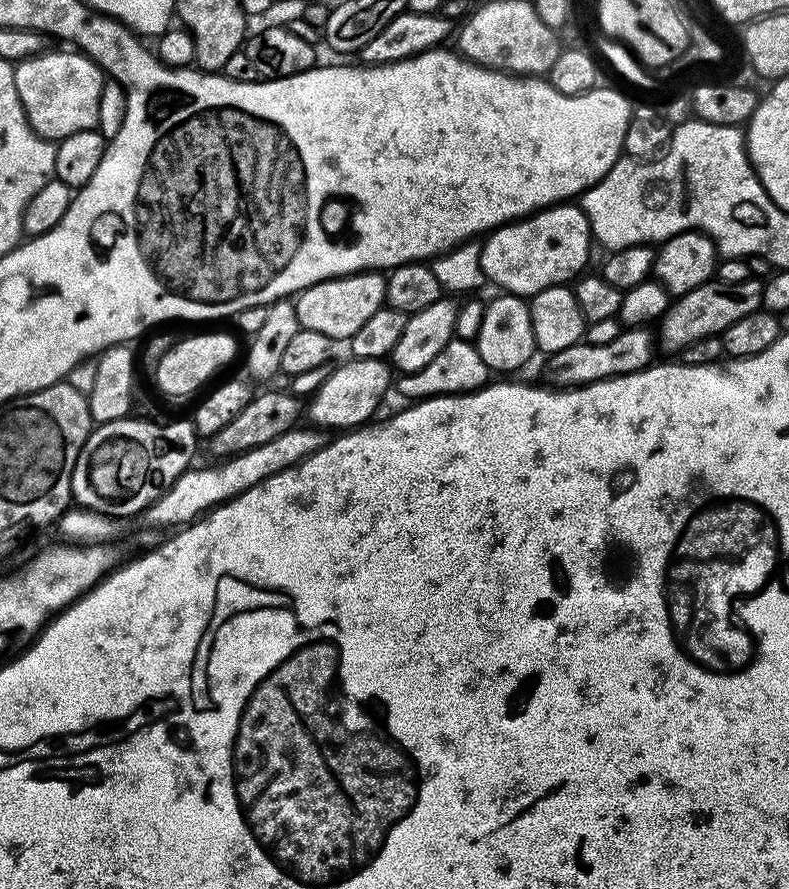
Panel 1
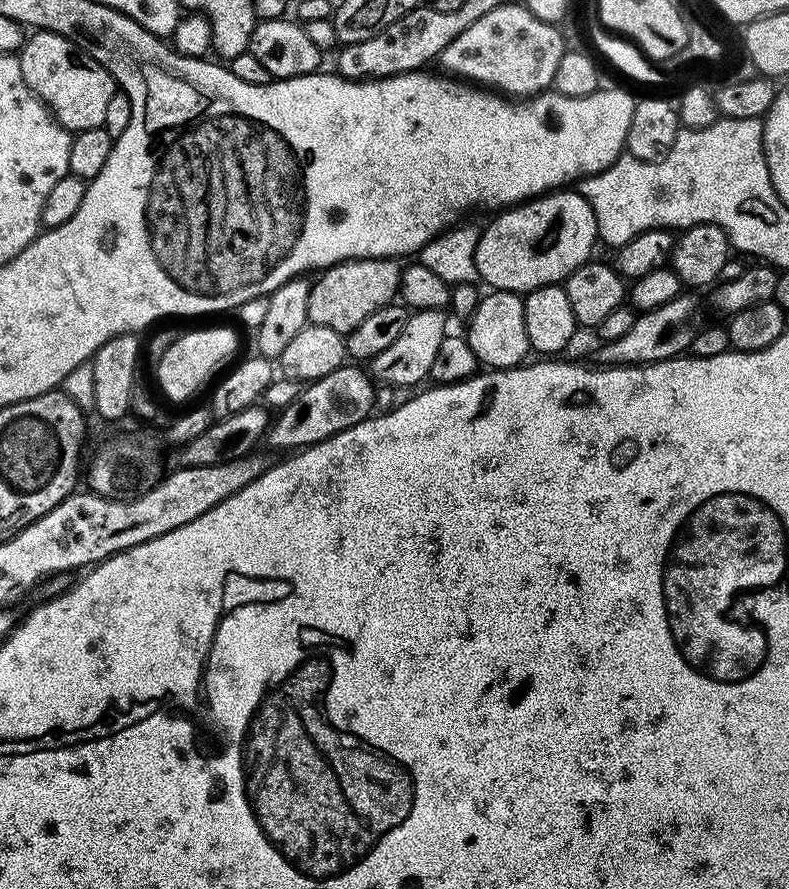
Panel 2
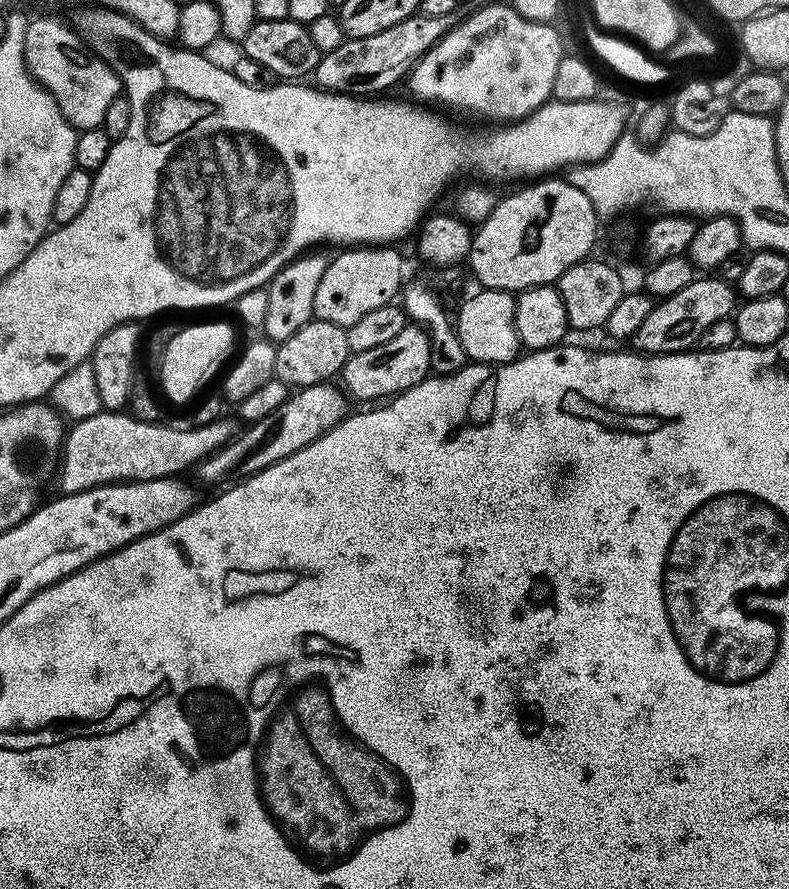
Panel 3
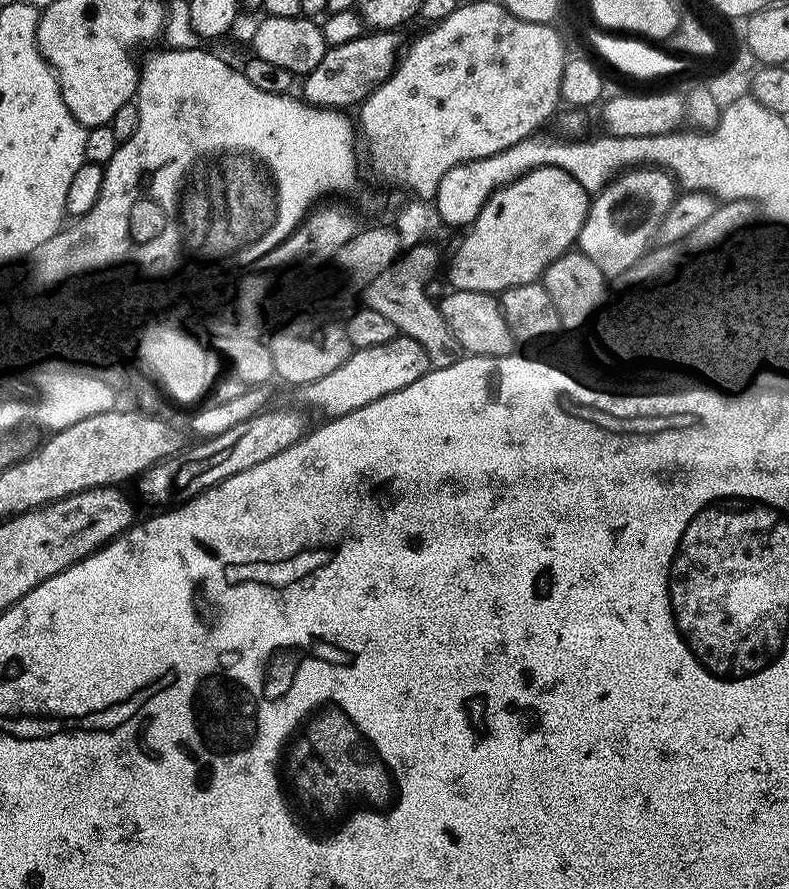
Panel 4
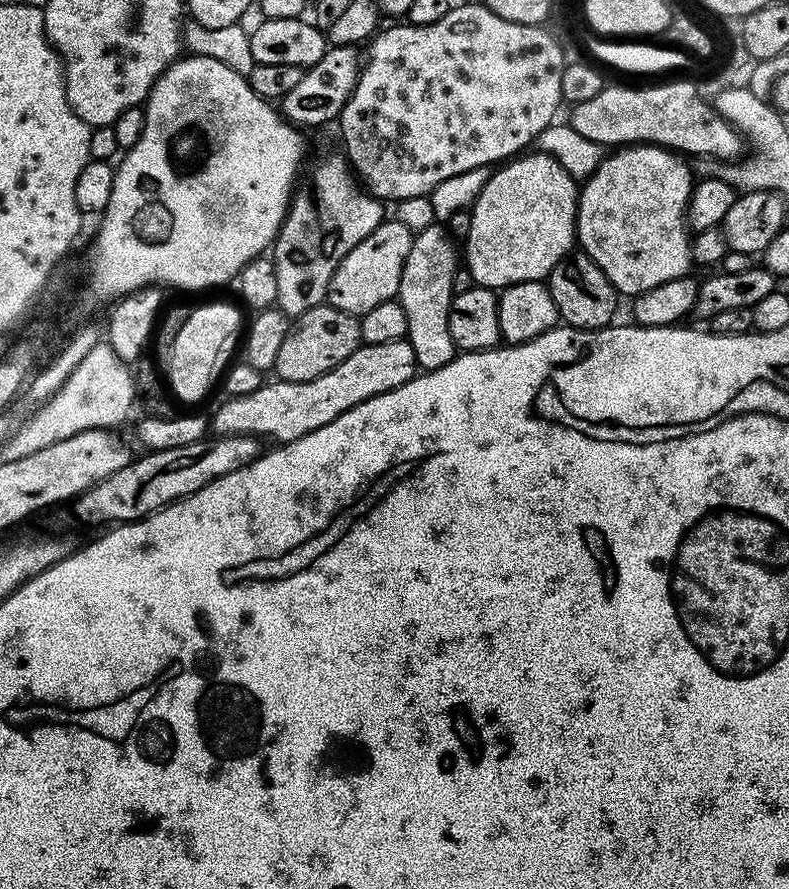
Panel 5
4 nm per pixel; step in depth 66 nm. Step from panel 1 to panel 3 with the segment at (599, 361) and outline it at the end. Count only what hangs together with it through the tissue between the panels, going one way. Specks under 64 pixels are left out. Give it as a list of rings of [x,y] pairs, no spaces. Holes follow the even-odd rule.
[[[704,274],[678,290],[678,294],[657,299],[646,320],[630,339],[635,351],[645,356],[669,356],[675,352],[687,352],[699,345],[702,333],[714,322],[729,319],[738,307],[738,292],[719,275]]]

